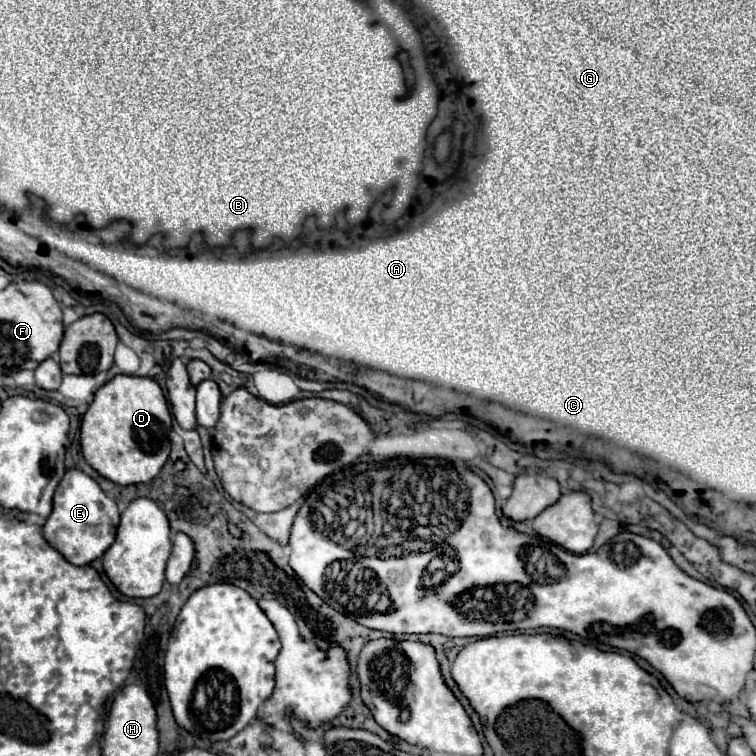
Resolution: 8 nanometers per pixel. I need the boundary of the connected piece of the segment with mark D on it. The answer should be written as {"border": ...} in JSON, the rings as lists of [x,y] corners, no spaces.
{"border":[[[114,376],[96,392],[94,402],[90,404],[90,408],[86,410],[82,418],[80,446],[82,446],[84,460],[106,480],[112,480],[120,486],[140,484],[140,482],[150,482],[152,478],[156,478],[160,468],[168,460],[170,428],[172,428],[172,416],[168,410],[168,402],[156,380],[140,378],[140,376]]]}

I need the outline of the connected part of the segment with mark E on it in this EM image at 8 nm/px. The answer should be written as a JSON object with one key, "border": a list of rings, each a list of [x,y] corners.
{"border":[[[78,468],[66,470],[54,494],[54,510],[44,524],[44,538],[52,548],[56,548],[68,562],[76,566],[86,566],[100,558],[114,542],[116,528],[120,524],[120,512],[112,498],[108,498],[102,488]]]}

